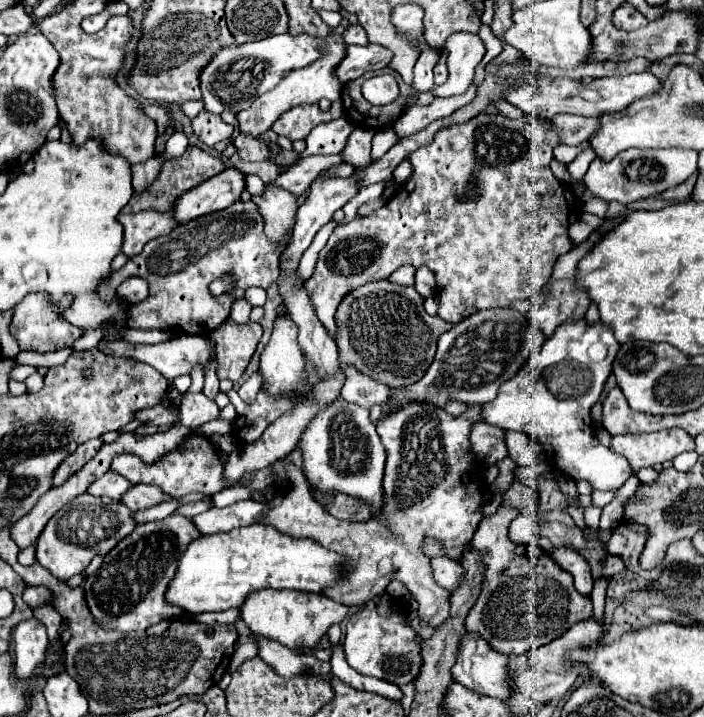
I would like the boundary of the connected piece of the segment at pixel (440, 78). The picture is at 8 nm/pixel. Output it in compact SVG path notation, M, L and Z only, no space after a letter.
M440 52L440 58L438 58L438 62L436 62L436 66L434 66L434 82L436 84L444 84L446 79L448 78L448 70L446 67L446 59L447 52Z

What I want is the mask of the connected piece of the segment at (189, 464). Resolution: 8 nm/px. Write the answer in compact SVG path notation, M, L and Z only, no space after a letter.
M192 434L174 452L170 452L168 456L164 456L162 460L158 460L152 466L144 464L138 456L120 454L112 462L112 470L116 470L118 474L122 474L126 480L130 480L134 484L156 484L158 488L162 488L164 494L168 494L174 500L180 500L192 492L212 496L228 486L228 482L222 478L224 462L220 462L214 444L200 434Z

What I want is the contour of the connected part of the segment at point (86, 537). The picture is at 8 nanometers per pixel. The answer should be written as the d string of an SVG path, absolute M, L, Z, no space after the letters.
M90 494L76 496L72 502L68 502L68 508L58 510L42 530L36 542L36 560L40 566L44 566L52 576L58 580L68 580L74 574L80 574L94 556L108 554L110 548L114 548L124 536L128 536L136 524L132 520L132 510L126 510L120 502L112 502L110 506L90 508L92 500Z

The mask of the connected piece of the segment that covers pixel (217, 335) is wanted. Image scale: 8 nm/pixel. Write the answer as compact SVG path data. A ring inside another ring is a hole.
M230 318L210 332L210 338L214 342L216 354L218 354L218 378L224 380L240 380L242 372L246 370L258 340L262 336L262 326L256 322L248 324L236 324Z

